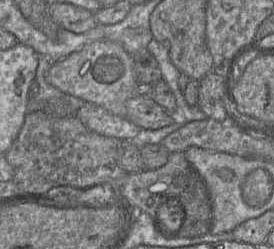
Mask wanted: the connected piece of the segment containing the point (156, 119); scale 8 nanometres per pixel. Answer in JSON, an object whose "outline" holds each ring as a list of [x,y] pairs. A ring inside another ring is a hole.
{"outline":[[[134,94],[125,105],[127,118],[141,129],[159,129],[174,122],[171,114],[152,98]]]}

